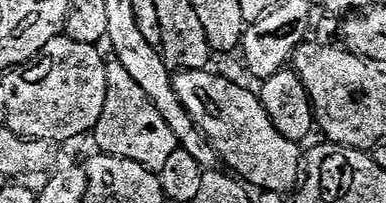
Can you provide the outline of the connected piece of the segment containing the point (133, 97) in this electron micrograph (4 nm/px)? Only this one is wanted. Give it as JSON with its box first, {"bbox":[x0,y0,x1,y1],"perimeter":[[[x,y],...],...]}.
{"bbox":[92,59,180,174],"perimeter":[[[115,59],[107,60],[108,91],[104,99],[104,111],[92,131],[92,138],[98,144],[97,152],[108,157],[132,159],[150,173],[161,174],[164,163],[168,163],[172,151],[180,148],[172,127],[161,117],[140,83]]]}

